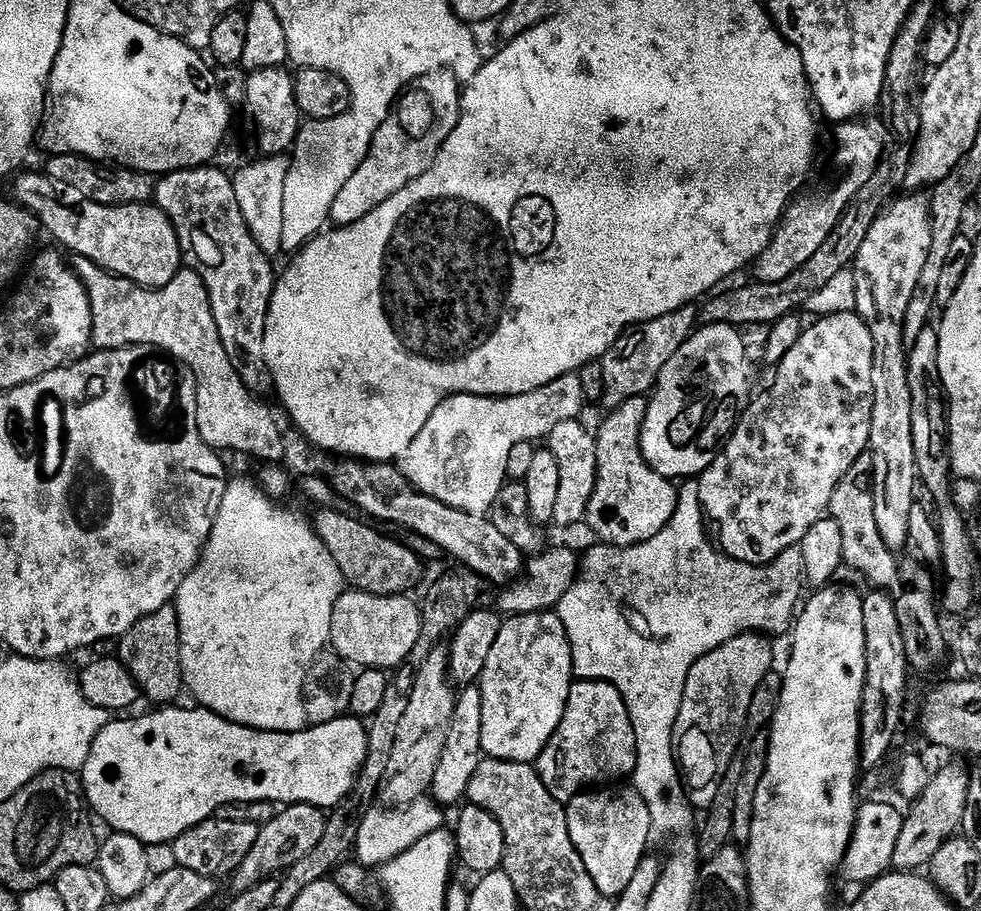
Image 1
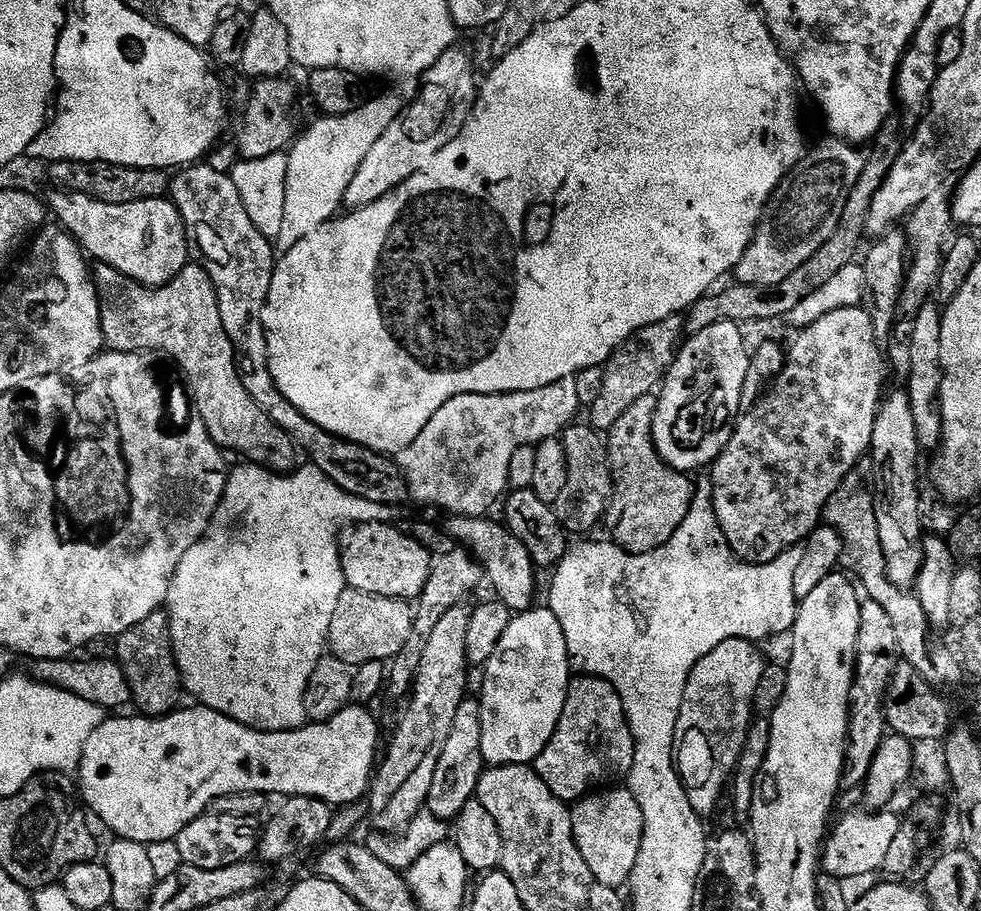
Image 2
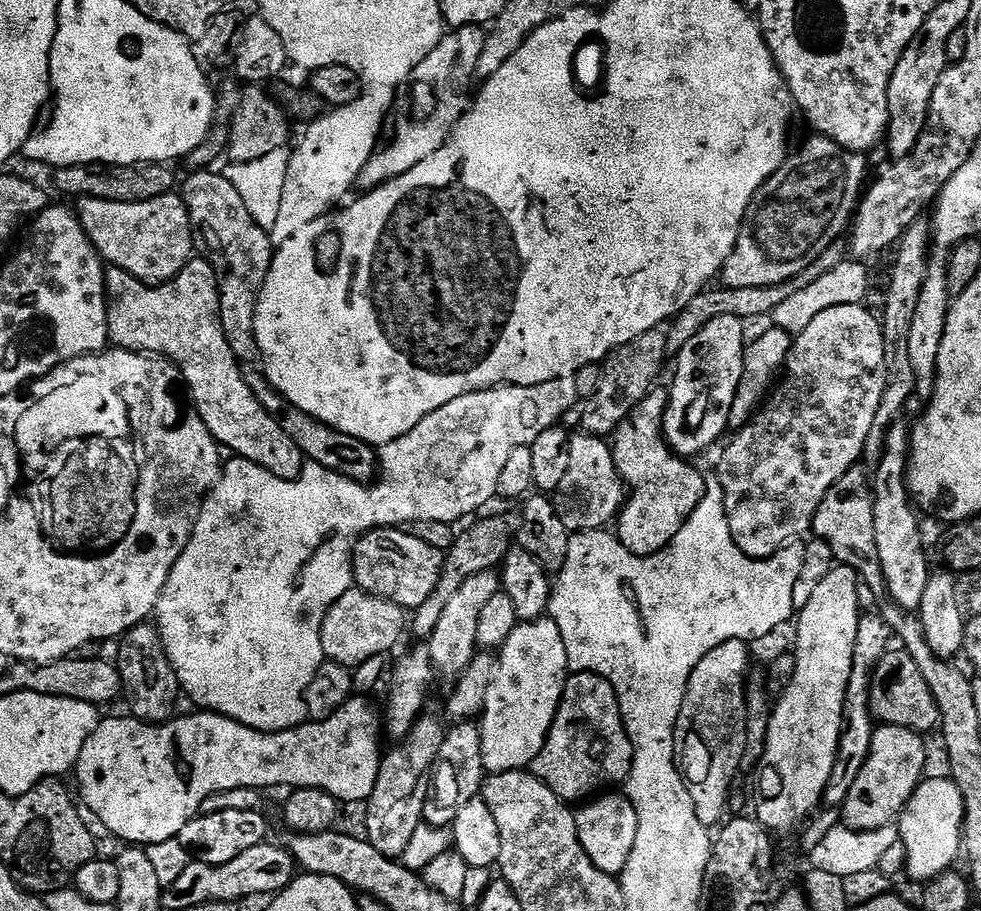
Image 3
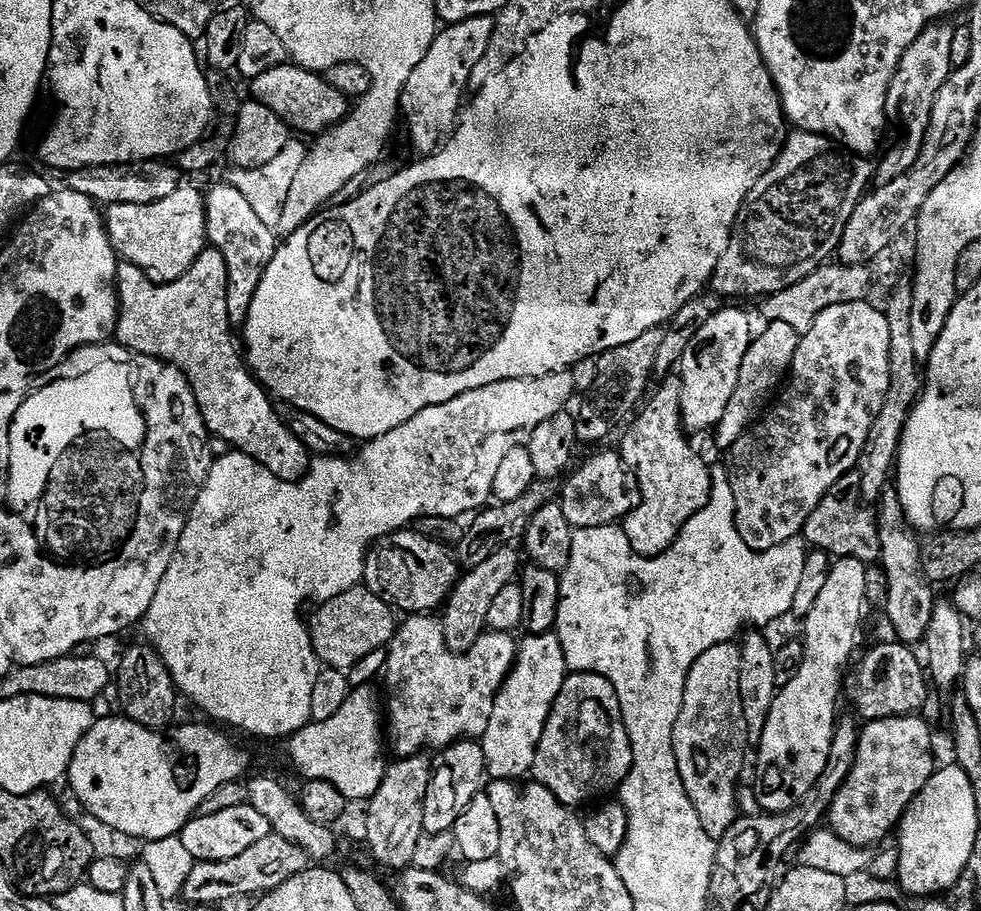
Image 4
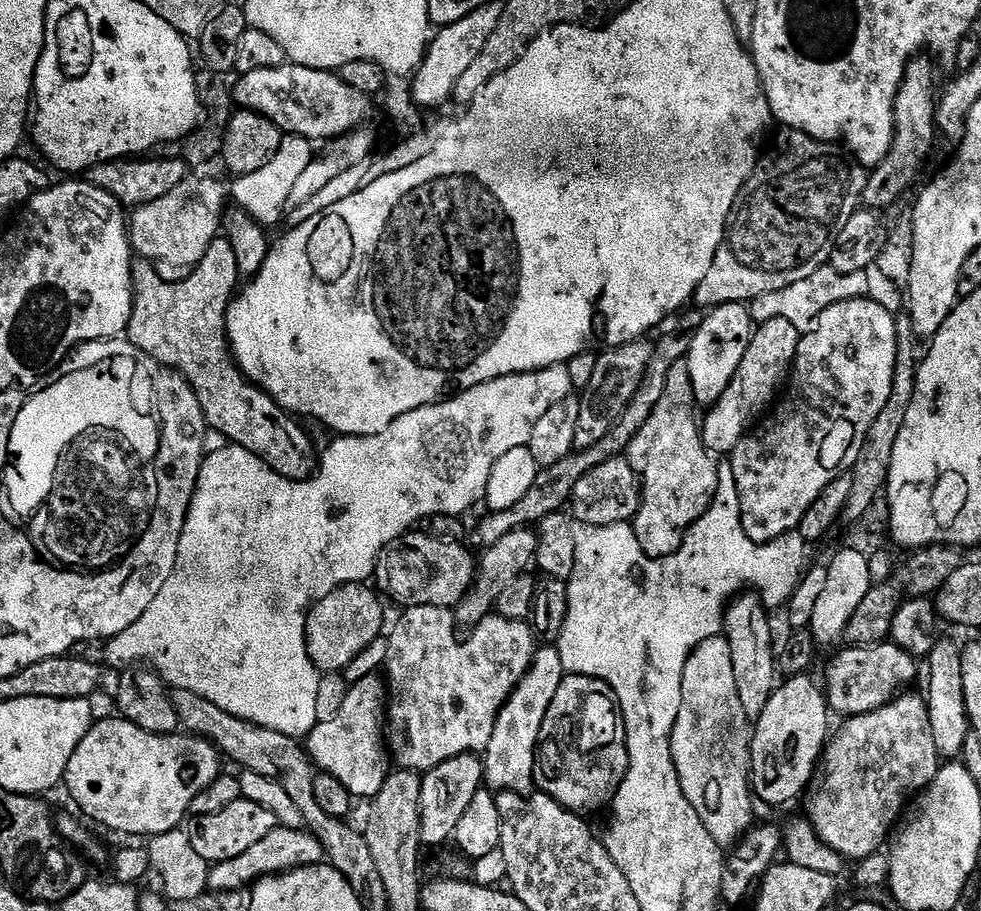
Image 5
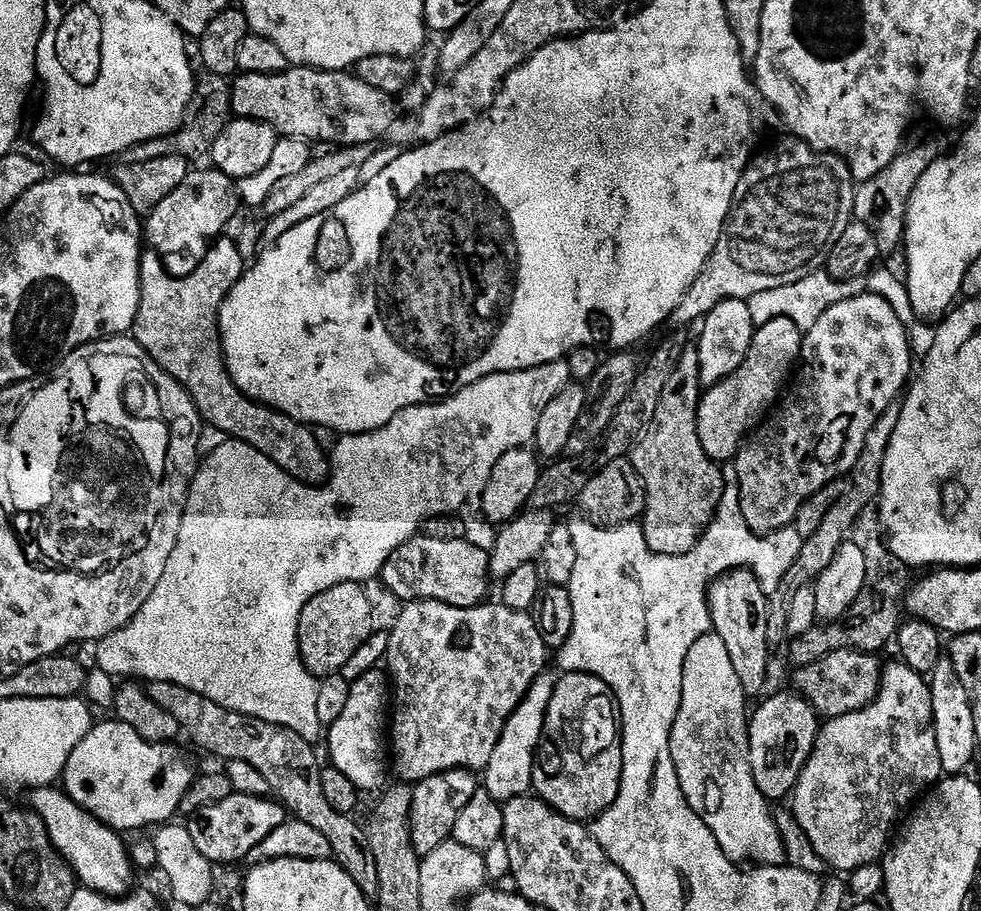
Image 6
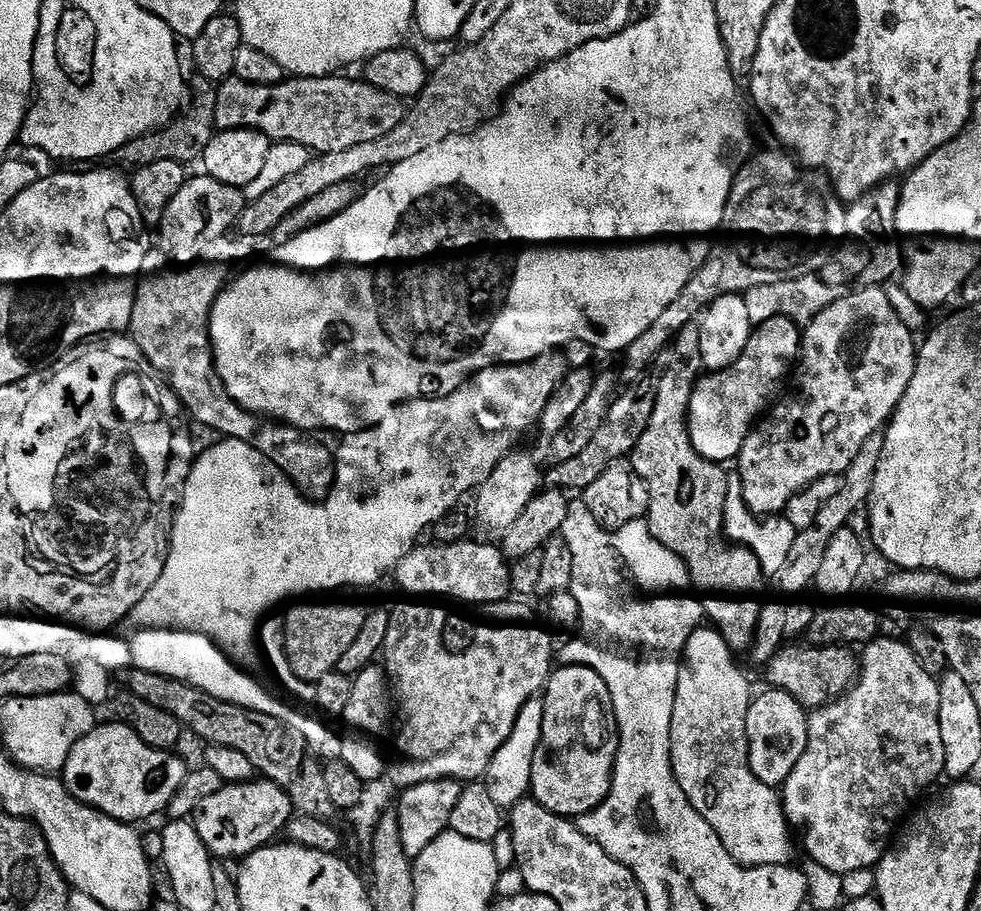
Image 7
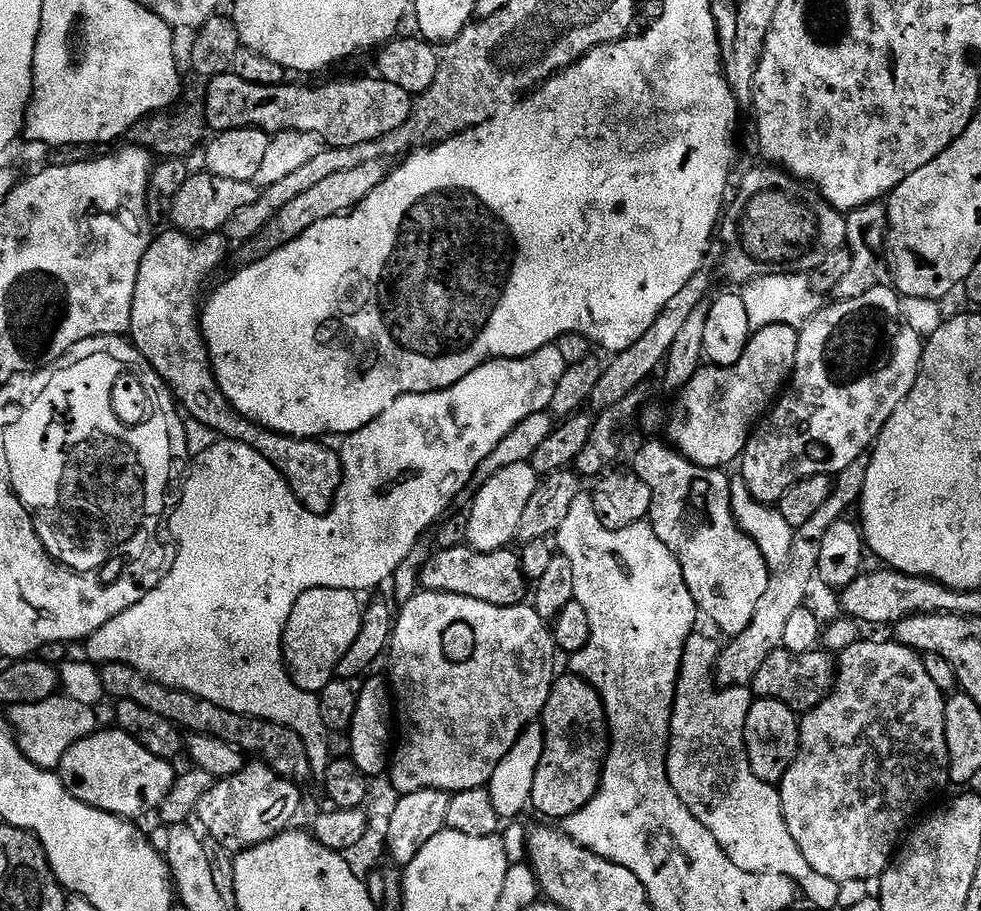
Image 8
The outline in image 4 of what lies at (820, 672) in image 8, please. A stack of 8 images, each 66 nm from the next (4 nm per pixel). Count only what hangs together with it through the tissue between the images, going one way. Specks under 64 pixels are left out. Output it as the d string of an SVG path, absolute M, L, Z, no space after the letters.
M899 642L892 644L876 644L860 661L855 661L850 675L846 680L846 696L852 699L855 715L861 721L885 720L895 716L910 716L921 711L920 707L928 700L928 688L930 689L930 680L926 675L925 665L915 656L913 649L909 645Z

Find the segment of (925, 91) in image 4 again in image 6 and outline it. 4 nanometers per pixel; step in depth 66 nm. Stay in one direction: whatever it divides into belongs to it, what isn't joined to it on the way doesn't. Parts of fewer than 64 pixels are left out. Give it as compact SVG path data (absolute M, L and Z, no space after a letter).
M916 144L913 148L905 147L894 157L892 164L886 166L886 170L882 170L882 174L863 181L857 187L852 215L859 223L867 226L870 234L874 234L874 242L878 242L881 257L887 258L887 256L894 255L896 251L898 253L901 251L904 243L904 227L908 217L908 203L914 194L914 186L918 186L918 182L922 182L922 174L926 174L926 170L930 170L930 166L936 159L938 159L938 151L936 152L936 148L932 144Z

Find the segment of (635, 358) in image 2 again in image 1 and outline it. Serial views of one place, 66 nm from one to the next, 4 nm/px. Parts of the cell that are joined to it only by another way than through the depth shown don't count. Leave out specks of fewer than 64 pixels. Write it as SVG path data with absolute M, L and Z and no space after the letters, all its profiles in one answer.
M687 304L662 318L654 318L645 324L637 324L631 330L619 336L614 346L602 358L604 366L604 399L605 409L611 410L622 406L635 396L648 396L656 387L656 380L662 374L666 362L678 354L678 350L692 336L698 324L696 304Z

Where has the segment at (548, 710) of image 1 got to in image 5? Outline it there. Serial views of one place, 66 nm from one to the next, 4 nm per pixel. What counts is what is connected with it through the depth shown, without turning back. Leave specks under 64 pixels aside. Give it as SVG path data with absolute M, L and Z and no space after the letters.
M554 646L537 647L532 669L514 689L512 697L502 706L498 722L494 726L494 734L490 738L490 746L482 754L484 778L489 789L497 793L528 794L533 791L538 734L546 718L546 710L550 710L550 702L554 702L554 694L558 694L558 686L564 681L565 675L560 651Z

